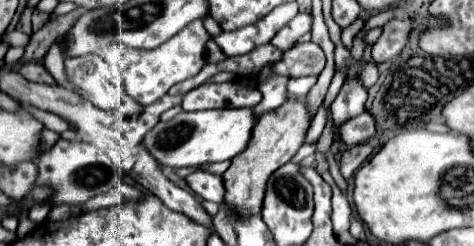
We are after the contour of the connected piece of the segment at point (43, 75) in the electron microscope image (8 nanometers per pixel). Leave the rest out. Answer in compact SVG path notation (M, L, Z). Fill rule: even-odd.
M26 62L26 64L22 64L22 66L18 68L18 72L20 72L26 80L30 80L30 82L56 84L56 80L50 76L50 72L48 72L44 66L36 64L36 62Z

